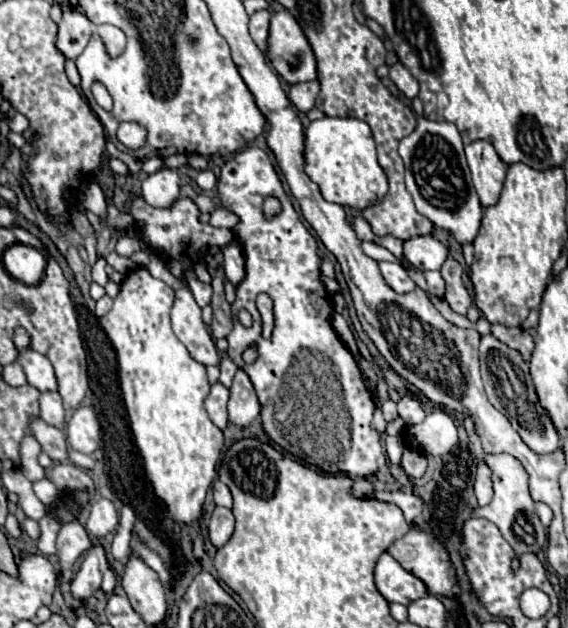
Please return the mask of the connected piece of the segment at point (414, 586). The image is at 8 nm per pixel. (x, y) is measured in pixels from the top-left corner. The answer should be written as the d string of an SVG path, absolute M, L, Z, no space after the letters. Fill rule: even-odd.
M381 554L375 566L375 584L387 602L409 604L428 594L426 585L407 572L391 554Z

